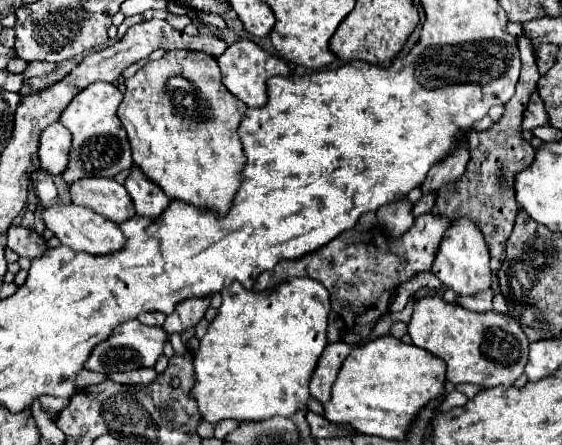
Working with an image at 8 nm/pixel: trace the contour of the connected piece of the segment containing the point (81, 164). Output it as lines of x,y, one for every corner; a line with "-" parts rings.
95,82
87,86
83,92
79,92
71,104
63,110
59,122
71,132
71,152
69,152
69,164
63,170
63,180
67,184
73,184
75,180
89,178
89,176
105,176
113,178
121,170
129,170
133,166
131,158
131,146
127,140
127,134
117,118
117,108
123,100
123,94
115,84
109,82

